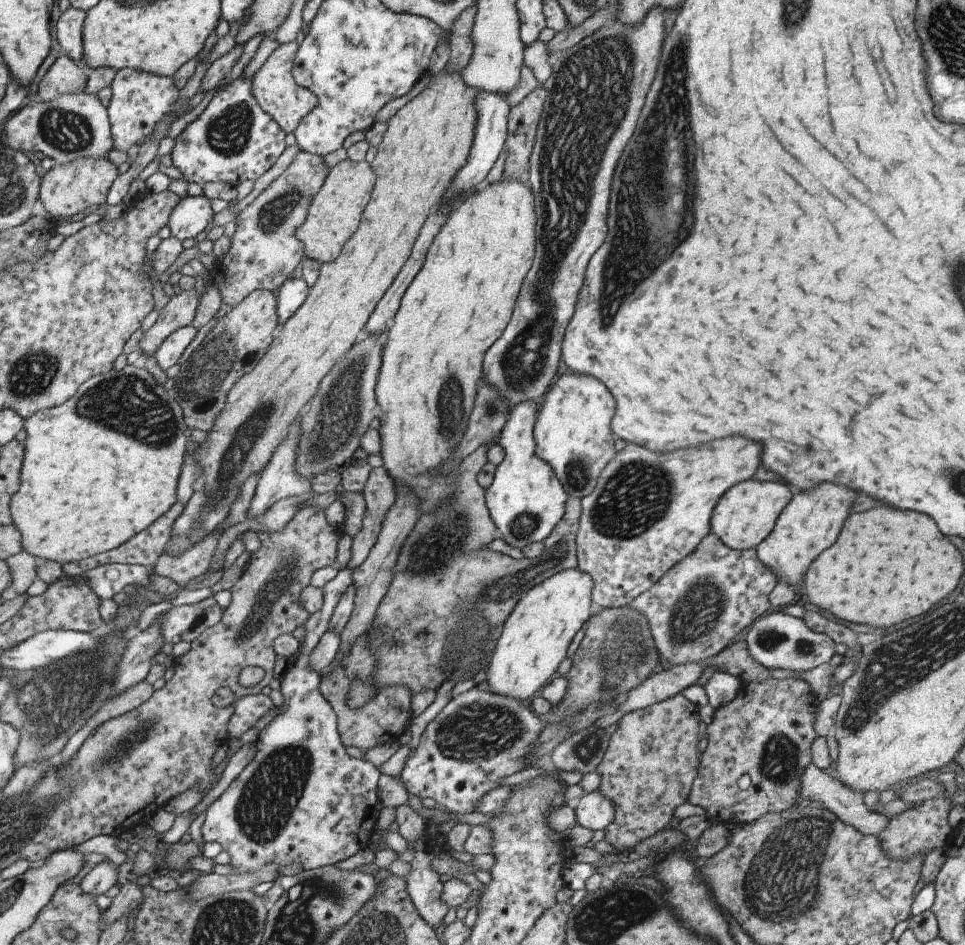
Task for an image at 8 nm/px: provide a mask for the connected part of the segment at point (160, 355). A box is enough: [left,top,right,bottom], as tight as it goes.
[154,325,197,370]

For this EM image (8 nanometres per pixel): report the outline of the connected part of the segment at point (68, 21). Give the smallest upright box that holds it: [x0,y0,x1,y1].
[56,6,87,63]

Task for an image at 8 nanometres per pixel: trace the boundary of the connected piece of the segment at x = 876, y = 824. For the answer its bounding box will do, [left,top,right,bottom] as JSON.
[800,763,888,835]

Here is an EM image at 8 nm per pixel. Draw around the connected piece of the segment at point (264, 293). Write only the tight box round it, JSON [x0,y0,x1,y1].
[174,289,279,432]

